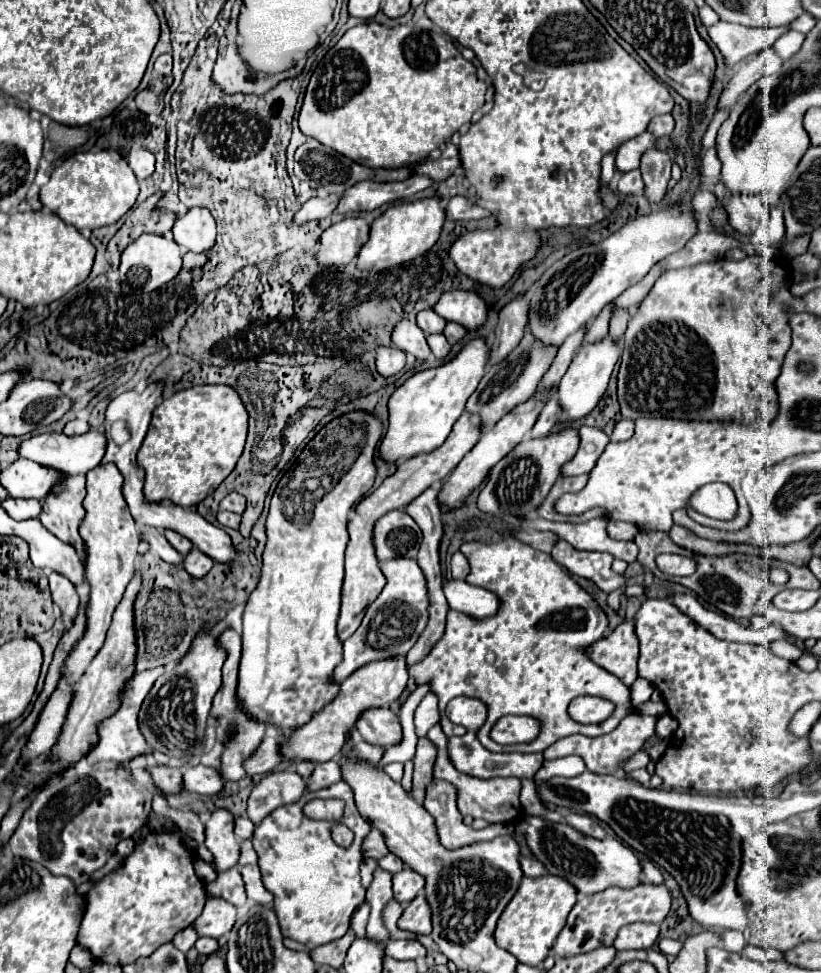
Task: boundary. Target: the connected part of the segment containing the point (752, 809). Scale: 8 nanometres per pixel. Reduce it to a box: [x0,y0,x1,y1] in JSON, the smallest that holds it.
[539,771,785,931]

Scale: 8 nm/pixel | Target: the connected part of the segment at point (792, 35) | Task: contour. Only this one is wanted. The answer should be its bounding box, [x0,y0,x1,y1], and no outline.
[773,31,805,59]

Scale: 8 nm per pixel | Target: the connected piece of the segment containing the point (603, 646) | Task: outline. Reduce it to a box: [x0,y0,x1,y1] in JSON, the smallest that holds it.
[585,619,639,685]

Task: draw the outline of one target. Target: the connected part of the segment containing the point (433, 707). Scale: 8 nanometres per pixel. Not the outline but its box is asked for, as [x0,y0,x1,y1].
[415,693,441,737]

